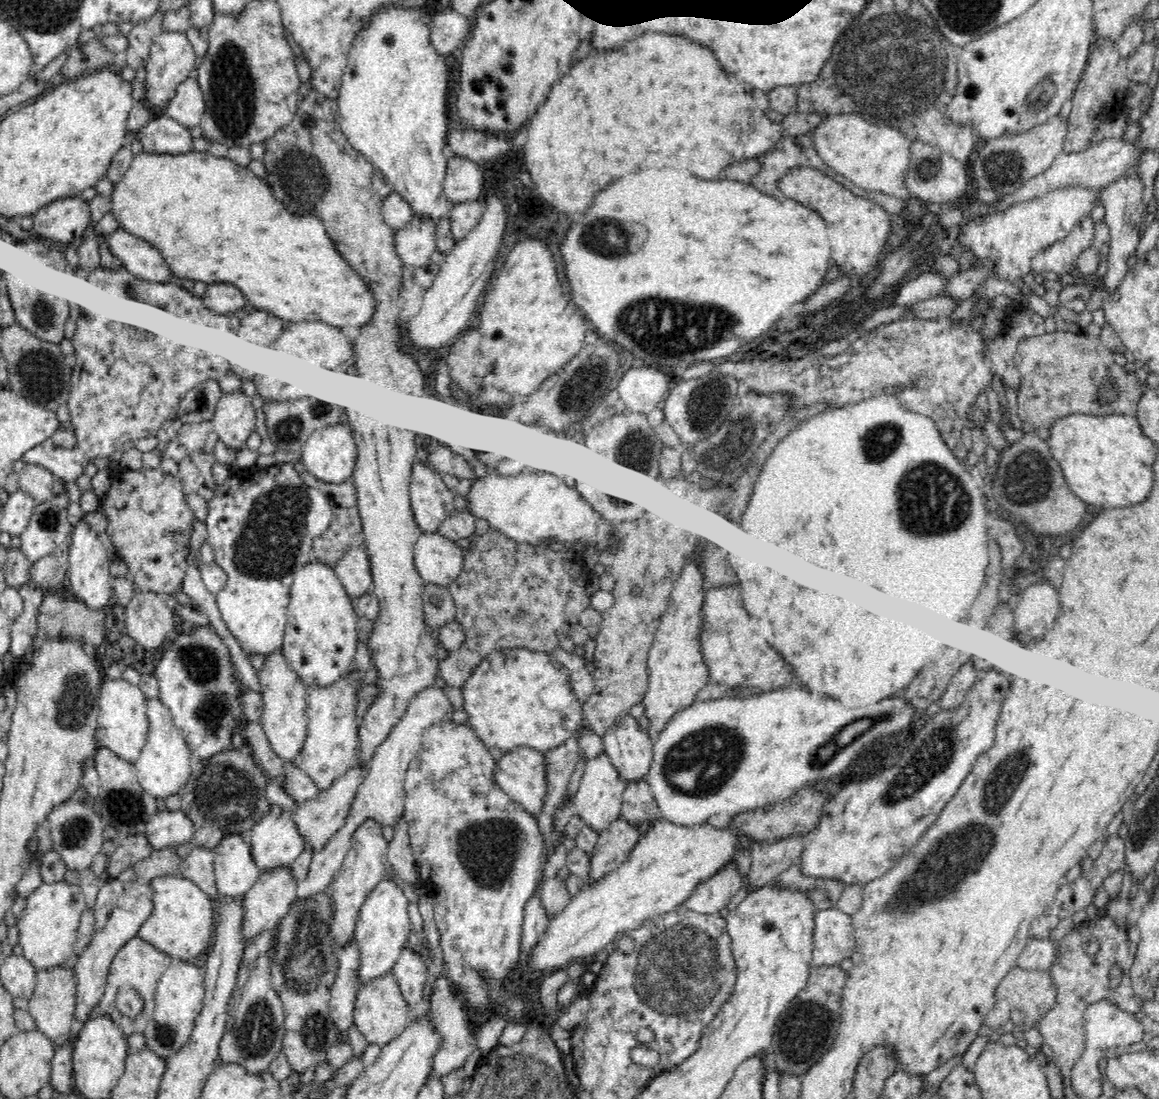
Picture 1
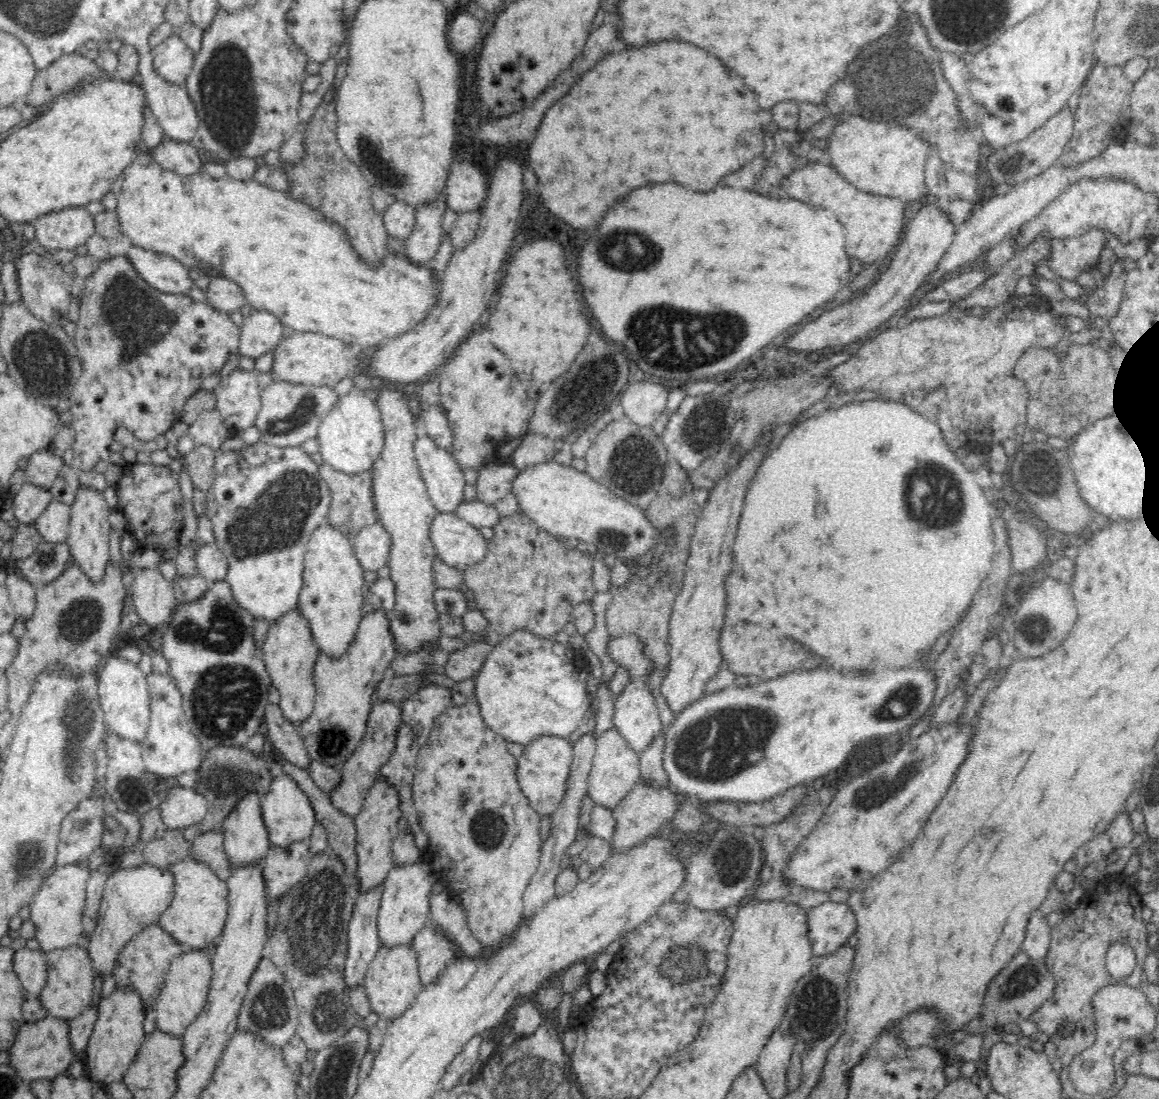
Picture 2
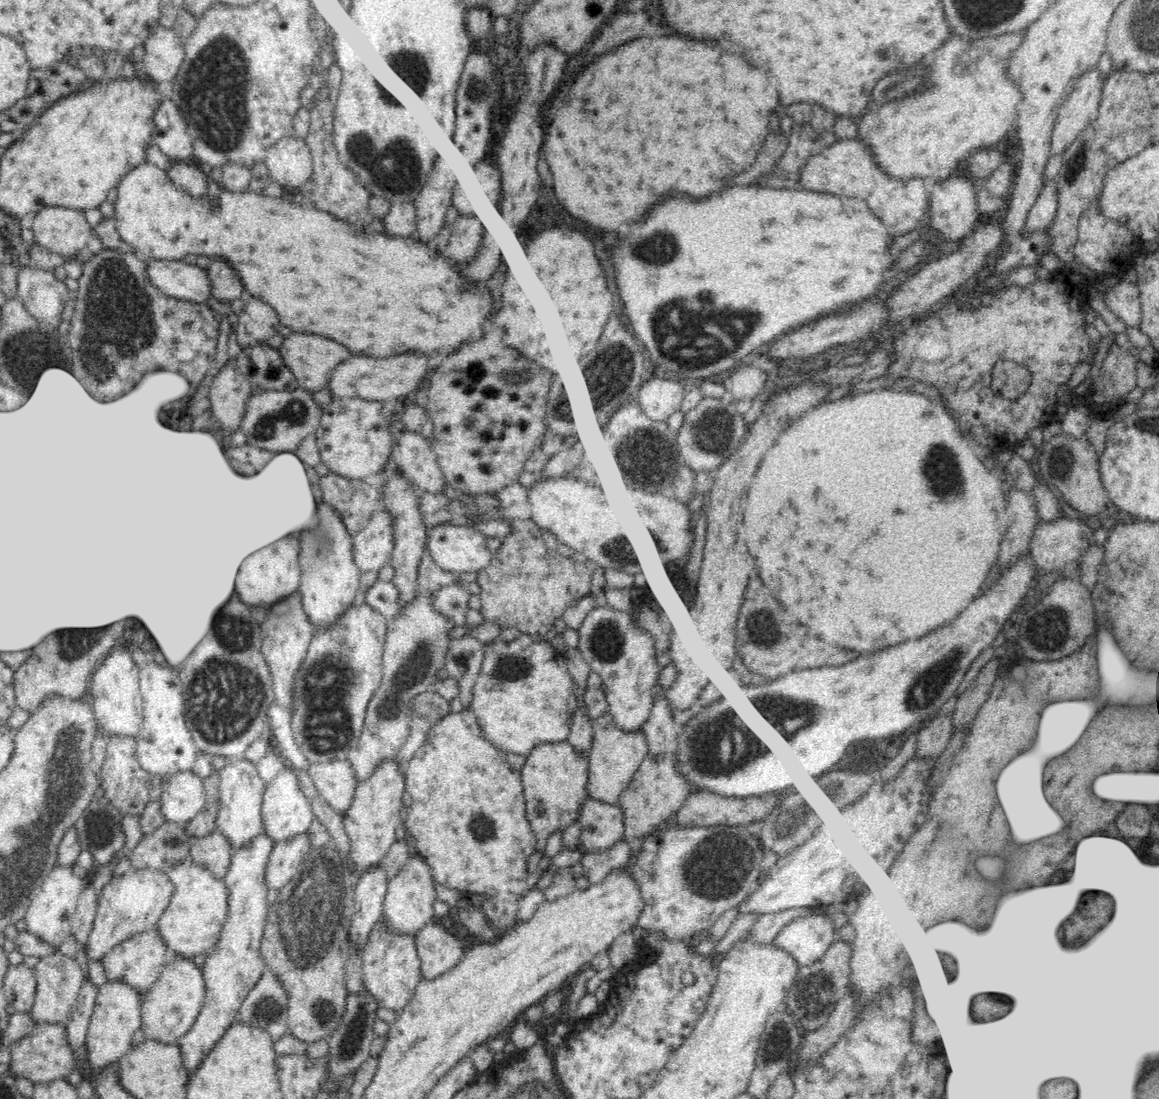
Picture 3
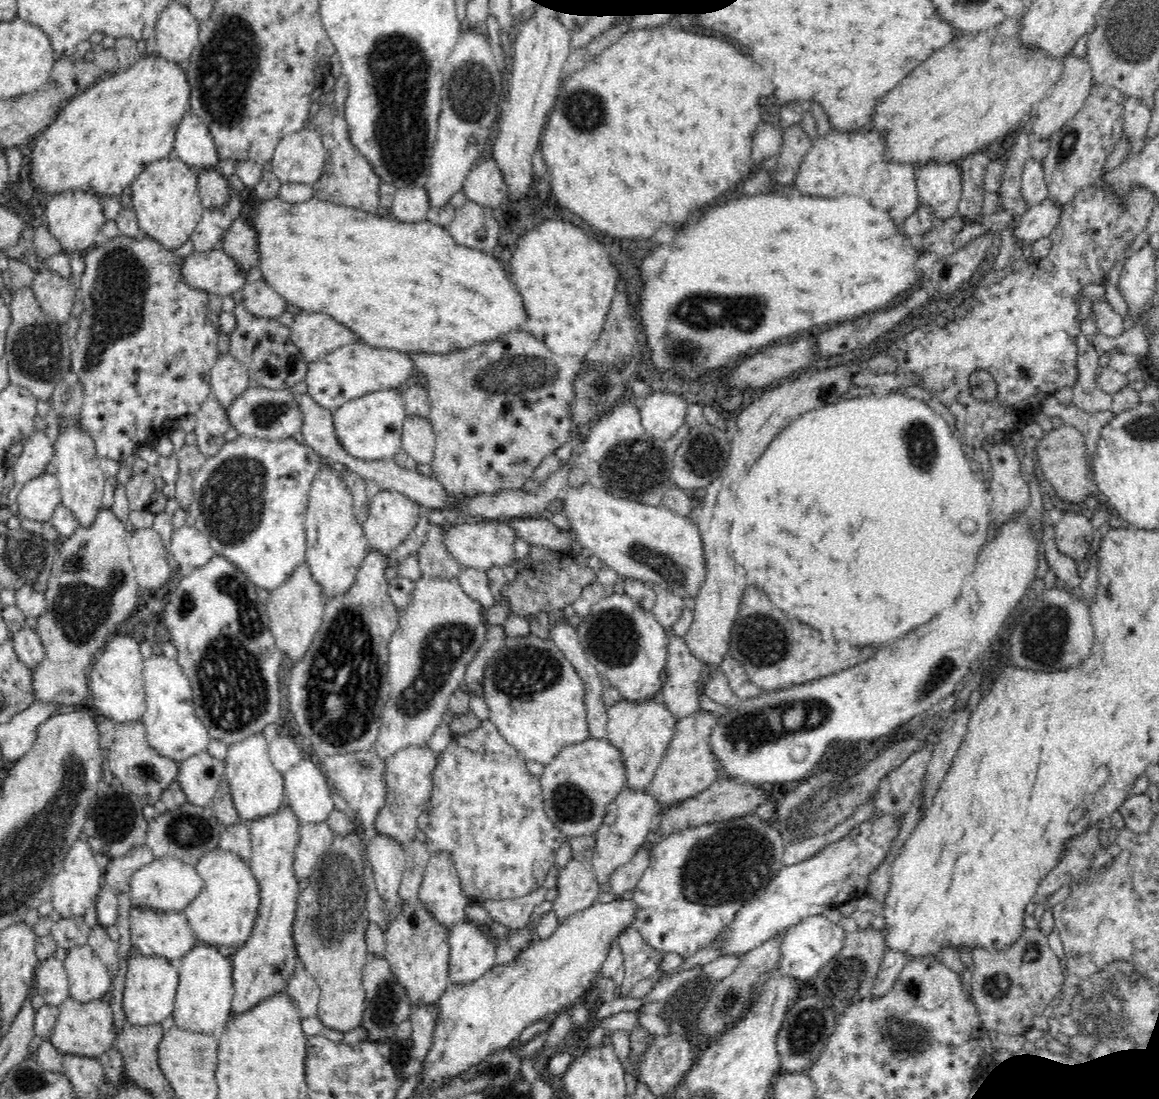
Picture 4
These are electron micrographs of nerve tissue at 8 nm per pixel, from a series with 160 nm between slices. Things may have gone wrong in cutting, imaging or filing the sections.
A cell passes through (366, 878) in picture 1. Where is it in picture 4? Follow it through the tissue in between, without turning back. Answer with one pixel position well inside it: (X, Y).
(409, 774)

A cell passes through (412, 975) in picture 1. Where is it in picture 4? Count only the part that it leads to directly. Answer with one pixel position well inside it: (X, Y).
(473, 954)

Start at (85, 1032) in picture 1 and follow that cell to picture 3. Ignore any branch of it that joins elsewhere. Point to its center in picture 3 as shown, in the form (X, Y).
(116, 1016)

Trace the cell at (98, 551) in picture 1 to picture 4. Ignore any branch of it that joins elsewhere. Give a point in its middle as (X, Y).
(81, 481)

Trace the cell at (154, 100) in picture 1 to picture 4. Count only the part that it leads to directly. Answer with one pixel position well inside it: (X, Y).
(178, 32)

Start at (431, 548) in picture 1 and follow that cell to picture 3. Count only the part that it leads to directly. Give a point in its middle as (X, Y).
(459, 549)

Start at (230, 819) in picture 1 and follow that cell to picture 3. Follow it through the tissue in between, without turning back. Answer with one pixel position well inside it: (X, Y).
(205, 824)

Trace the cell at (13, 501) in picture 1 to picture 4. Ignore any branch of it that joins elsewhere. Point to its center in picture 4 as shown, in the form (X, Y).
(41, 495)

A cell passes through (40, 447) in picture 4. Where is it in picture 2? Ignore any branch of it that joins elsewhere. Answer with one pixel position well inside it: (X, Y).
(43, 467)

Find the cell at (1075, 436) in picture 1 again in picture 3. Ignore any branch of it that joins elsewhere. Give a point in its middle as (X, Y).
(1150, 463)

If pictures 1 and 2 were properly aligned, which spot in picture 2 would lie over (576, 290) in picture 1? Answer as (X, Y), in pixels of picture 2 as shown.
(571, 302)

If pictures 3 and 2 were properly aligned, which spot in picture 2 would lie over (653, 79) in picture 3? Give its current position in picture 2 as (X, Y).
(647, 82)

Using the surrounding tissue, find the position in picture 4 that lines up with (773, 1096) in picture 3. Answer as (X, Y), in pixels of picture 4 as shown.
(796, 1092)

